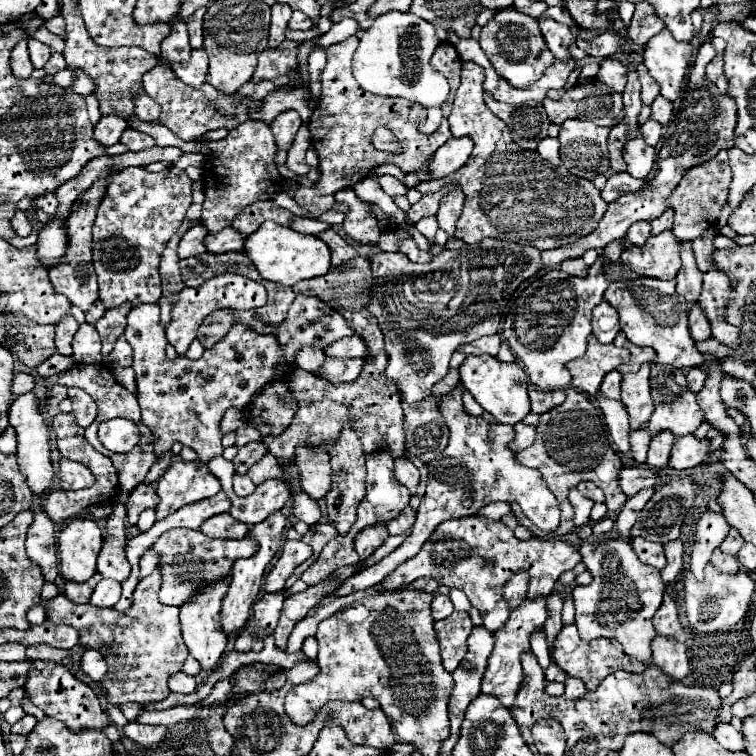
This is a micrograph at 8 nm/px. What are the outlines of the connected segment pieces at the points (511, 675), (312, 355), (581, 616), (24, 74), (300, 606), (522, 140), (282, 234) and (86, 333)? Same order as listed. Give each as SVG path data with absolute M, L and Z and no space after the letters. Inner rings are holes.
M537 596L537 598L525 598L515 610L511 610L511 616L507 620L507 624L503 628L499 628L497 632L493 632L495 638L495 648L491 652L487 670L483 674L483 684L481 684L481 692L483 694L493 694L501 700L501 704L505 704L507 708L513 706L513 700L517 696L517 690L525 678L523 668L521 668L521 654L529 652L529 638L535 630L543 630L545 620L549 618L549 610L547 610L547 598L545 596Z
M301 348L301 352L297 354L297 366L315 374L319 372L319 368L325 362L325 352L323 350L315 350L315 348Z
M653 488L637 492L637 496L629 498L623 510L617 514L617 536L613 542L593 548L589 542L583 542L579 552L587 570L593 574L593 582L589 586L573 588L575 600L575 624L579 628L579 636L583 640L593 638L609 638L623 644L623 650L649 664L651 660L651 642L657 636L651 618L663 602L665 582L661 580L661 572L653 566L645 566L629 546L629 530L637 520L637 514L643 510L643 504L653 496Z
M21 40L11 52L11 70L15 70L17 78L29 78L33 72L33 64L27 54L27 42Z
M351 566L351 568L339 568L329 580L323 580L319 586L309 586L305 592L299 592L299 594L291 594L285 598L285 604L283 604L283 610L281 610L281 618L279 618L279 624L275 628L275 634L277 634L277 648L285 650L287 646L287 638L293 630L293 626L305 618L307 610L317 604L323 596L331 594L339 584L341 580L345 580L347 576L355 574L359 570L359 566Z
M485 94L485 102L489 110L507 122L511 138L525 150L535 150L537 144L547 138L547 126L549 118L545 116L545 108L541 102L523 104L523 106L511 106L501 104L493 100L489 94Z
M265 222L253 236L247 236L245 252L251 262L257 266L263 280L273 280L285 286L293 286L299 280L309 280L321 274L327 274L331 268L329 246L319 236L307 236L291 230L289 226Z
M81 324L73 338L73 356L83 364L99 364L101 362L101 340L93 324Z

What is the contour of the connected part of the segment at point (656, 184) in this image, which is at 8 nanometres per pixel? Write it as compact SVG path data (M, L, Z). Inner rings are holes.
M711 40L703 42L697 56L695 56L693 68L689 72L685 92L681 94L681 104L675 104L673 120L669 120L669 124L663 130L655 178L649 184L645 184L645 188L641 188L641 192L625 194L625 196L617 198L613 204L609 204L601 224L589 236L583 236L577 242L555 248L555 250L543 250L541 252L541 262L543 262L545 270L559 266L567 258L579 258L589 248L603 248L609 242L623 238L625 232L629 230L629 226L637 220L653 220L653 218L661 216L667 210L669 196L673 194L673 190L677 188L679 180L685 176L687 170L715 158L721 148L731 148L733 146L737 106L735 104L723 104L725 98L729 98L729 96L717 94L717 86L713 82L709 82L707 76L705 76L705 66L711 62L713 56L715 56L715 48L713 48ZM697 96L701 96L701 100L697 100Z

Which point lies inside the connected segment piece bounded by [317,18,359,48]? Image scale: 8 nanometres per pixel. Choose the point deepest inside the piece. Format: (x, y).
(347, 27)

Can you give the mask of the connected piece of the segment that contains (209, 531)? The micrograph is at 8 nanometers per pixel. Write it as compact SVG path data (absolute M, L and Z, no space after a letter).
M229 512L217 514L209 520L205 520L205 524L201 524L199 528L201 532L205 532L205 536L211 538L233 538L233 540L243 540L247 536L249 526L245 522L235 520Z

